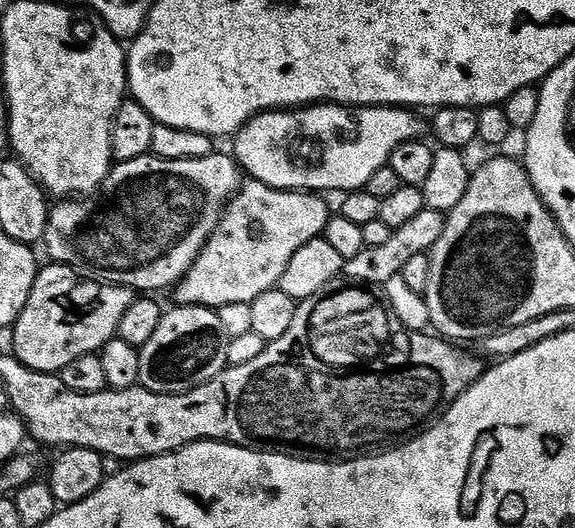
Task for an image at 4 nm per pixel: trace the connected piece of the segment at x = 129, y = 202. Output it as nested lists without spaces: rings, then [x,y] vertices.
[[[214,154],[207,158],[195,158],[194,160],[164,160],[162,156],[140,156],[139,158],[131,158],[114,163],[109,169],[104,184],[99,189],[99,197],[101,201],[97,204],[97,209],[93,212],[92,199],[89,198],[65,198],[60,202],[52,205],[49,214],[49,225],[45,231],[43,248],[49,251],[48,259],[54,264],[69,264],[78,270],[84,270],[86,273],[92,274],[94,277],[100,278],[102,281],[110,284],[119,284],[123,288],[131,288],[141,294],[157,294],[160,288],[172,289],[174,285],[184,276],[186,270],[193,265],[195,258],[203,250],[203,246],[215,234],[215,230],[221,224],[221,217],[225,215],[225,208],[229,205],[234,194],[241,189],[243,183],[243,173],[237,166],[236,160],[232,155]]]

